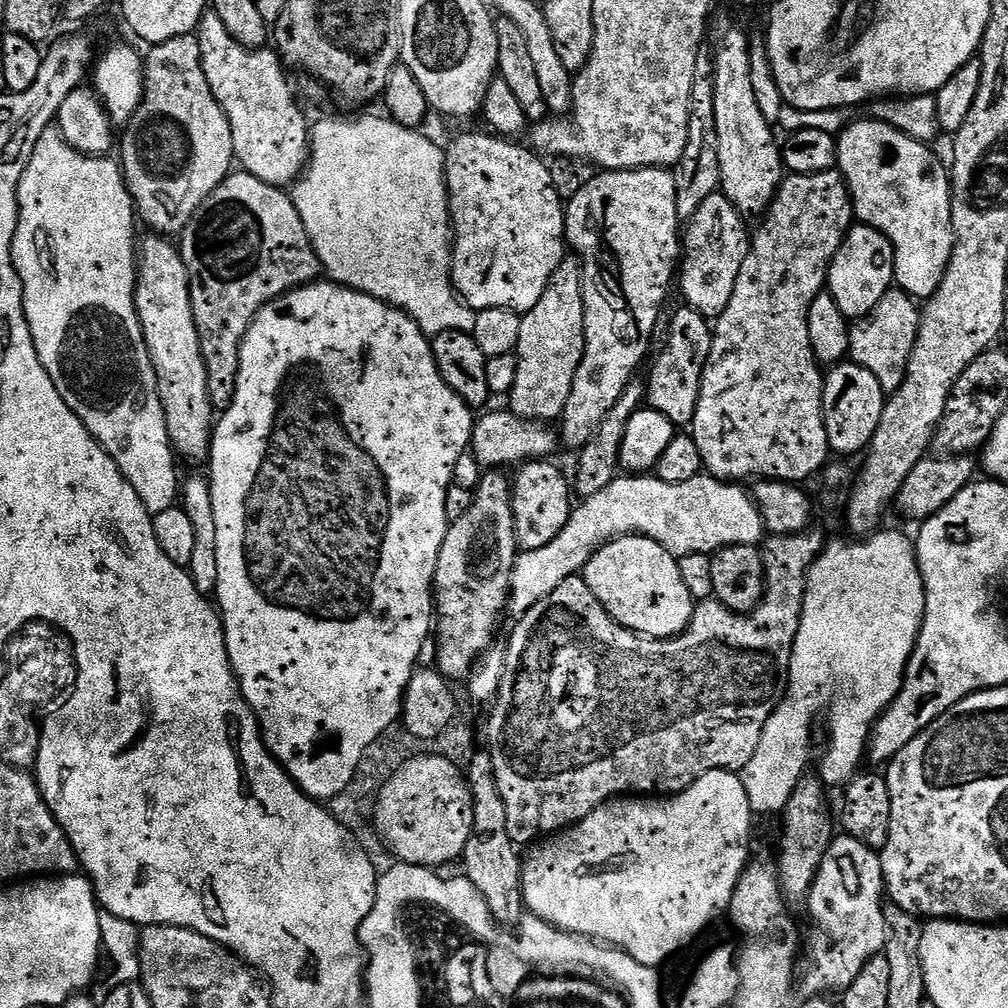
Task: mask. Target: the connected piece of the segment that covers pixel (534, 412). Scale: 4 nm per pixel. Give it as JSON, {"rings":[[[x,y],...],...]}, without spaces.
{"rings":[[[565,255],[564,261],[554,270],[546,294],[538,298],[538,306],[523,313],[518,330],[515,358],[518,375],[506,400],[510,410],[527,420],[559,421],[564,415],[566,398],[574,386],[574,374],[584,353],[584,278],[579,259]]]}

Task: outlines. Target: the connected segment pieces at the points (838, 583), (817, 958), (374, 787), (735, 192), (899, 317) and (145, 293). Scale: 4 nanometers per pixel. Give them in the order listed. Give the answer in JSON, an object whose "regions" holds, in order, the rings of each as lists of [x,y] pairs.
{"regions":[[[[877,531],[875,534],[861,539],[856,544],[832,544],[829,543],[824,551],[816,557],[812,564],[812,569],[804,582],[804,609],[802,618],[798,626],[796,641],[792,647],[792,657],[790,658],[790,670],[788,671],[788,687],[784,693],[784,699],[774,710],[774,714],[766,722],[762,730],[762,738],[758,742],[758,750],[754,750],[754,758],[745,766],[742,773],[744,789],[750,798],[750,806],[753,813],[776,812],[783,813],[784,807],[788,805],[788,800],[792,796],[792,791],[798,782],[805,776],[808,764],[808,747],[812,744],[812,723],[816,720],[816,715],[827,706],[832,700],[832,780],[836,784],[843,785],[861,771],[860,763],[866,760],[866,749],[870,743],[873,727],[880,715],[889,708],[898,694],[898,690],[904,681],[904,671],[908,665],[908,659],[912,656],[912,651],[916,645],[916,640],[920,636],[920,627],[924,621],[924,607],[926,598],[924,597],[924,579],[920,573],[920,563],[916,561],[916,546],[911,539],[907,540],[900,532]]],[[[840,834],[833,839],[831,846],[822,858],[822,866],[814,878],[812,893],[806,901],[806,909],[816,923],[816,933],[808,940],[804,948],[804,993],[805,997],[831,993],[831,988],[843,990],[858,978],[862,966],[870,962],[870,958],[884,952],[884,942],[888,931],[884,926],[884,875],[882,862],[877,849],[868,848],[862,842],[847,834]]],[[[403,726],[389,728],[387,733],[369,748],[367,756],[362,758],[362,762],[358,766],[350,786],[346,786],[346,790],[342,794],[338,794],[330,801],[332,817],[342,826],[346,826],[346,830],[353,832],[356,839],[360,841],[362,850],[366,850],[366,854],[378,874],[387,872],[394,860],[392,853],[388,851],[387,846],[380,839],[374,823],[376,819],[376,803],[380,797],[380,791],[386,786],[388,779],[405,762],[412,760],[416,756],[425,755],[429,748],[429,741],[410,734]]],[[[732,28],[720,40],[720,46],[715,49],[714,59],[716,69],[712,75],[714,82],[714,122],[718,122],[718,162],[720,163],[720,188],[724,197],[740,211],[745,218],[763,217],[772,207],[772,199],[780,189],[780,181],[786,175],[782,148],[773,125],[762,118],[762,110],[758,110],[758,102],[754,98],[754,86],[750,82],[750,36]]],[[[889,290],[874,306],[874,310],[851,325],[850,350],[848,356],[851,363],[862,366],[878,378],[885,393],[891,394],[902,386],[906,366],[910,362],[910,354],[914,350],[914,342],[920,325],[921,309],[916,308],[917,301],[903,290]]],[[[148,234],[145,240],[143,237],[138,248],[137,308],[140,314],[140,325],[144,331],[144,341],[148,347],[150,358],[156,367],[158,390],[162,398],[162,410],[166,414],[168,438],[175,455],[181,461],[207,461],[212,451],[212,436],[214,433],[212,395],[208,389],[206,362],[202,358],[202,346],[198,342],[198,330],[194,322],[192,283],[188,280],[188,271],[184,265],[184,259],[180,257],[180,249],[175,243],[172,243],[171,239],[160,234]]]]}

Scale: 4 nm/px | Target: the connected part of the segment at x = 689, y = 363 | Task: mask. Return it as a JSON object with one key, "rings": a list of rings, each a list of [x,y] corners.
{"rings":[[[680,306],[668,324],[668,341],[646,375],[646,404],[655,412],[666,414],[666,418],[670,418],[674,425],[688,426],[692,423],[713,335],[713,325],[706,317],[687,306]]]}

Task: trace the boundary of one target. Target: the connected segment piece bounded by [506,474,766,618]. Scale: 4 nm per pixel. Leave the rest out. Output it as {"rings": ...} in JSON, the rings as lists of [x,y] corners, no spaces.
{"rings":[[[624,474],[612,480],[606,490],[598,490],[598,494],[585,496],[573,507],[568,516],[566,526],[554,538],[554,542],[546,542],[538,550],[521,551],[516,558],[512,570],[512,590],[508,594],[507,611],[513,612],[516,618],[526,615],[546,594],[558,590],[558,586],[566,578],[583,573],[590,558],[602,547],[621,536],[645,536],[658,546],[662,546],[674,557],[694,554],[695,552],[714,553],[719,548],[729,548],[739,544],[759,545],[765,539],[766,529],[760,511],[756,509],[756,501],[743,487],[732,482],[716,479],[715,476],[701,474],[690,478],[690,482],[662,482],[652,474]]]}

